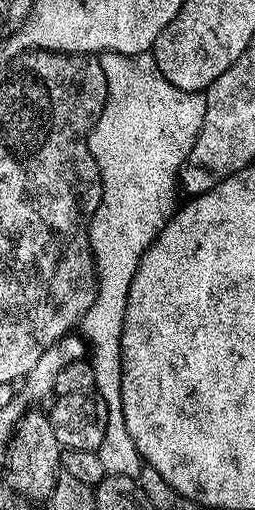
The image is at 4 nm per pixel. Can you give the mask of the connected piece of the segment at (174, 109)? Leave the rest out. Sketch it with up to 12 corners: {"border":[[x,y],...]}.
{"border":[[151,53],[99,55],[102,200],[82,319],[105,475],[146,465],[122,416],[130,280],[206,116]]}

